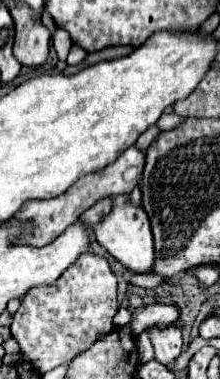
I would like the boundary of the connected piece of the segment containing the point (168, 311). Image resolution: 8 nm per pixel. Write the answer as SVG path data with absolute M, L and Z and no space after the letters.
M166 303L146 305L146 307L142 307L142 311L138 311L138 315L132 315L132 319L134 319L134 335L140 335L148 327L174 325L178 321L178 315L180 313L178 313L178 309L174 305L166 305Z

